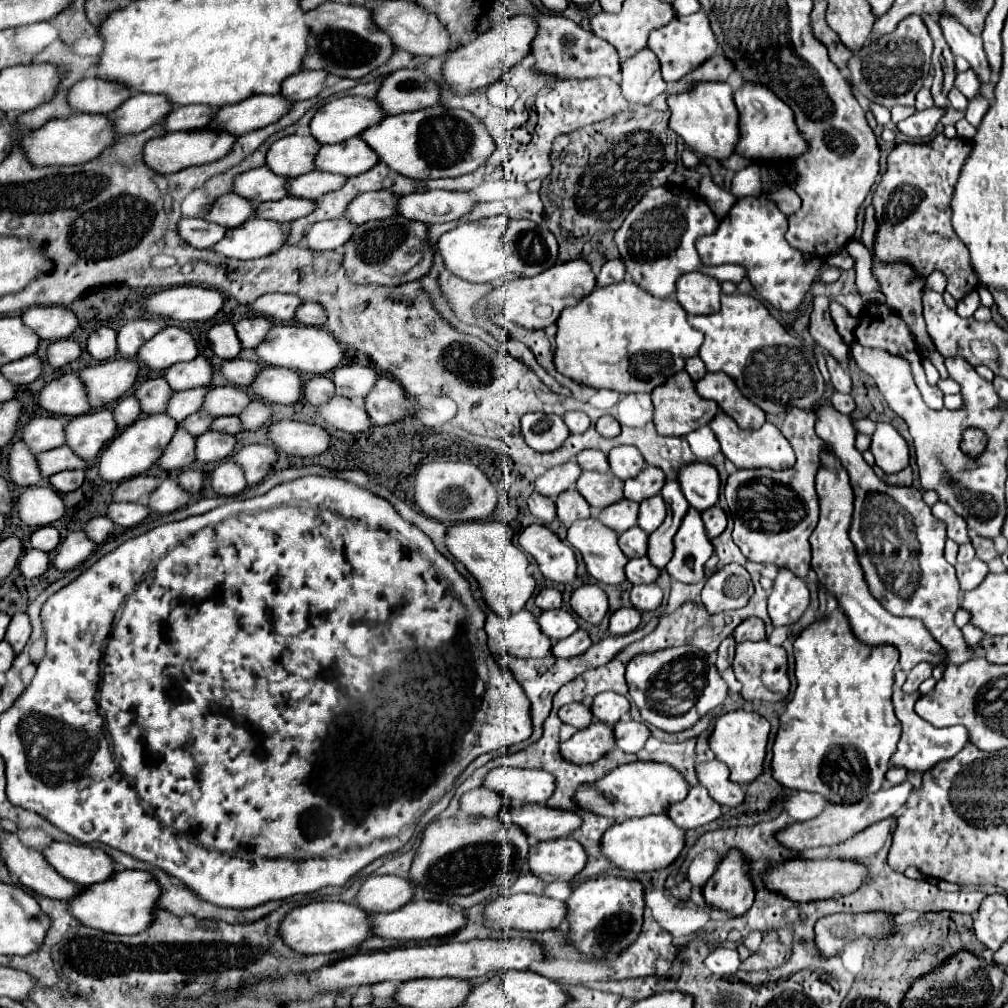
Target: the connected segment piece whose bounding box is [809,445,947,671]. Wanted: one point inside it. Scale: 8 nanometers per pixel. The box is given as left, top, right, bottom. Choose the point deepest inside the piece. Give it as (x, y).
(835, 561)

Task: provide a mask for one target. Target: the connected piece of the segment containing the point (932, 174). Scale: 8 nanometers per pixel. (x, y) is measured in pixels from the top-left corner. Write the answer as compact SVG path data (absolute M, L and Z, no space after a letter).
M943 133L927 143L897 143L889 151L887 171L873 193L877 219L873 241L875 257L885 263L905 263L917 277L927 277L935 269L945 273L947 291L955 301L979 289L979 279L971 267L967 247L959 241L951 225L951 197L971 149L969 139L949 139Z

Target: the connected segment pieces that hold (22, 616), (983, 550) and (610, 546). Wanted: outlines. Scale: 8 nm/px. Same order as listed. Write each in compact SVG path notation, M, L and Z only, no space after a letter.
M17 613L11 617L11 623L7 627L7 635L5 639L11 643L11 647L15 649L15 653L21 653L27 639L31 635L31 621L27 613Z
M971 535L971 543L977 551L977 557L985 563L989 563L991 559L997 557L997 551L995 551L995 545L991 539L985 539L985 537L979 537L979 535Z
M589 517L575 521L567 531L567 541L575 547L587 565L587 573L601 583L621 585L625 581L627 555L617 545L617 533Z

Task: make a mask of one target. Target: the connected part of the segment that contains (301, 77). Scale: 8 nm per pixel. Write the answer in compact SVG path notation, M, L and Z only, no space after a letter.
M299 71L297 75L289 75L281 85L281 95L289 97L289 101L303 101L317 97L325 89L327 73L323 71Z

